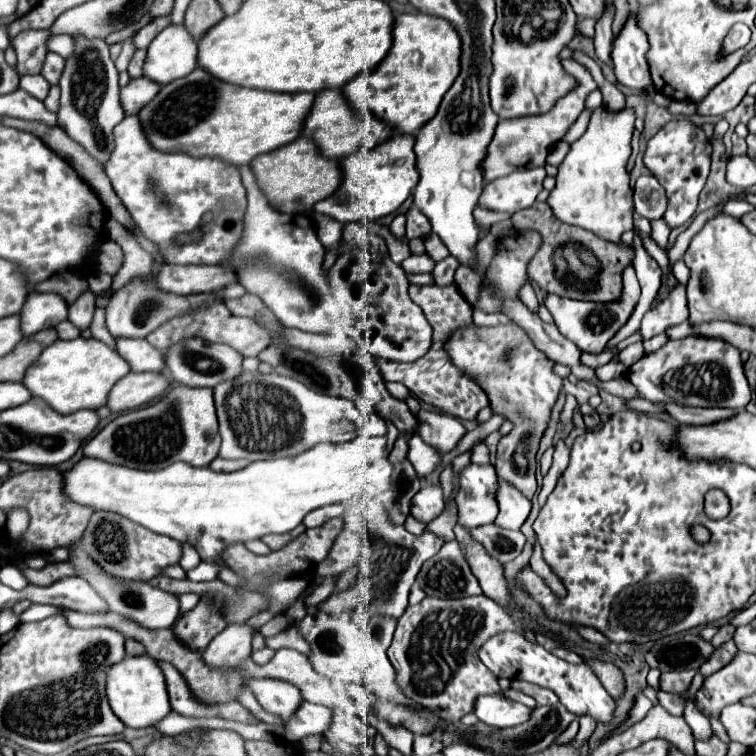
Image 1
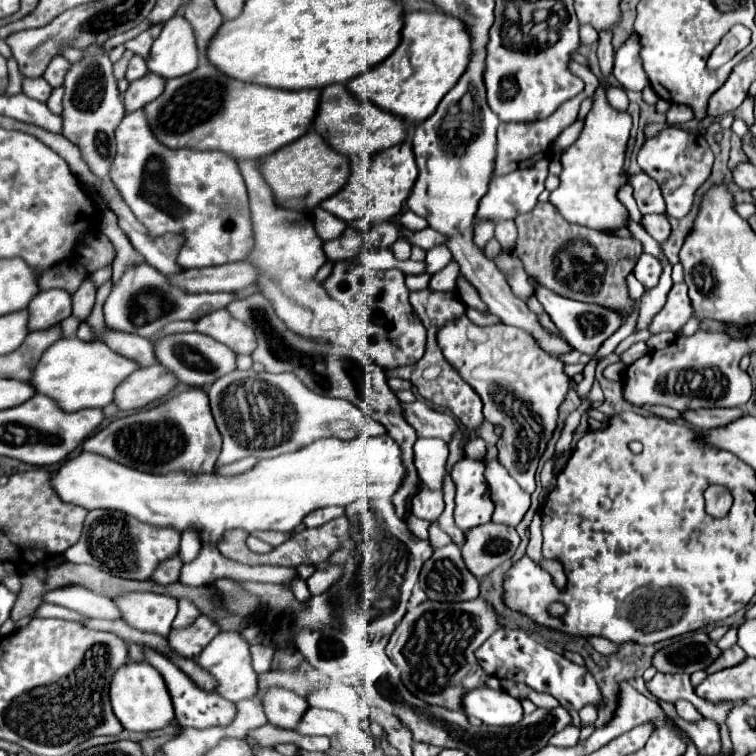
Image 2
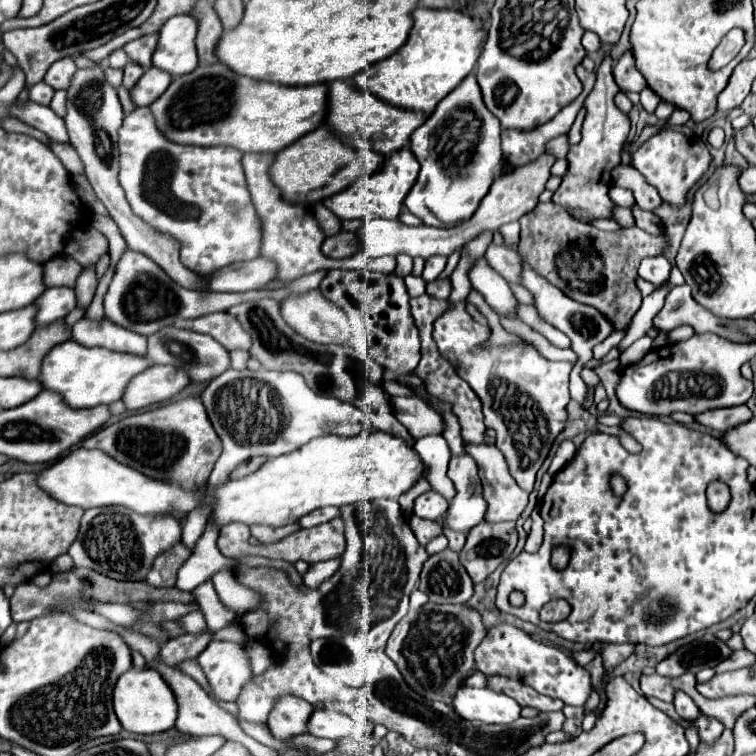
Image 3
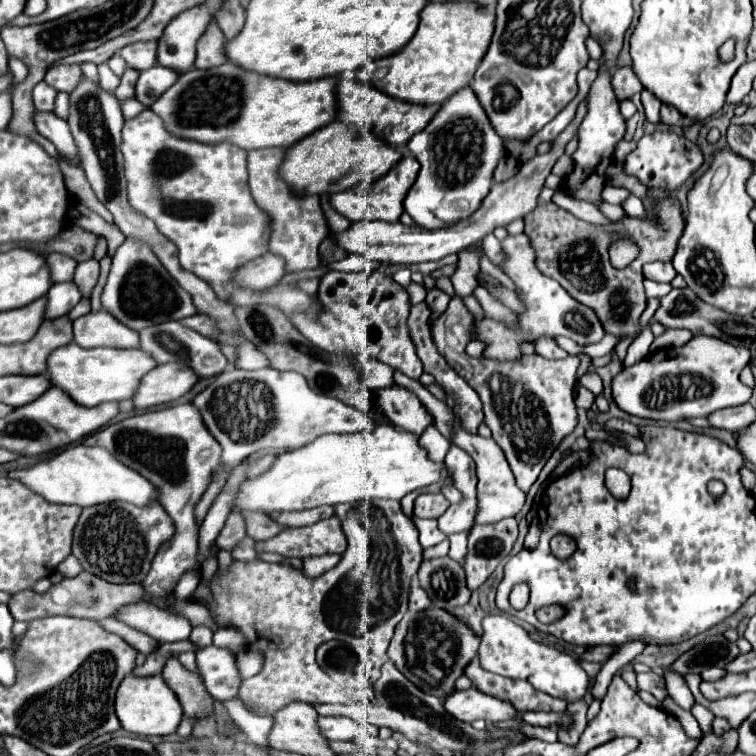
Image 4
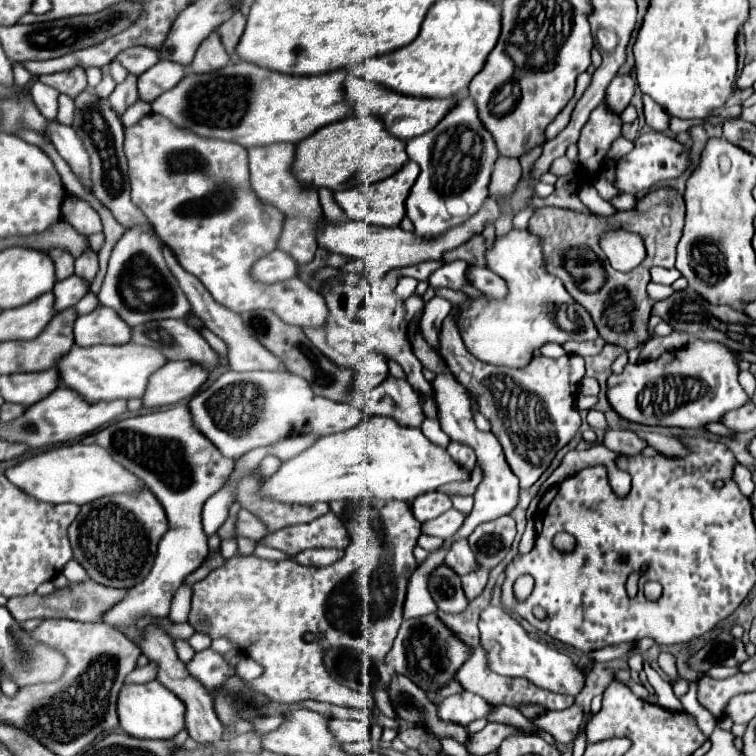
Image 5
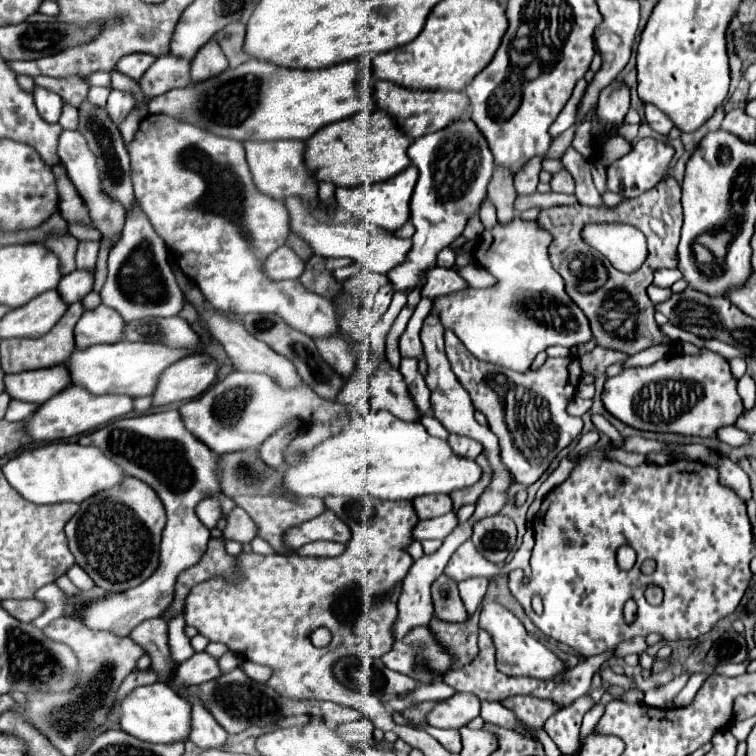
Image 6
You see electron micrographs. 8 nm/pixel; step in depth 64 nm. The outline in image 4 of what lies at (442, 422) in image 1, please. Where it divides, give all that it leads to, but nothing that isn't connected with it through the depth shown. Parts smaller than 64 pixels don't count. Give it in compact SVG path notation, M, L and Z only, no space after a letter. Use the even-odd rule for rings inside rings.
M402 386L376 390L376 406L392 420L394 426L400 426L416 436L432 426L432 416L426 412L422 402Z

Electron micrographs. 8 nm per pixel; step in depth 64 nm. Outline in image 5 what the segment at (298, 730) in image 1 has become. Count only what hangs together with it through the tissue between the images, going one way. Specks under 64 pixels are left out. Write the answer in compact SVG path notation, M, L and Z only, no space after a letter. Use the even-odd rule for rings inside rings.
M330 720L328 726L340 742L358 742L358 732L360 732L358 720Z

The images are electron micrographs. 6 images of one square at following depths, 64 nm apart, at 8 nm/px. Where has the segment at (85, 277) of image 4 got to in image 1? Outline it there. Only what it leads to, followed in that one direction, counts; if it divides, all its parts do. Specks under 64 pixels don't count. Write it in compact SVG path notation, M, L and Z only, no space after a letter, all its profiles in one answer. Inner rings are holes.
M84 292L72 306L70 306L70 314L68 314L68 320L80 328L80 330L88 330L90 328L90 322L94 318L94 292Z

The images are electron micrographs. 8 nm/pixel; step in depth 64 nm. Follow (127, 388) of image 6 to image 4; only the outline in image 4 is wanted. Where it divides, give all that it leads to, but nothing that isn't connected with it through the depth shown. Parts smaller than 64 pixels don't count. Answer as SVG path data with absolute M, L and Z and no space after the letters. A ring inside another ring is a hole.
M70 342L48 356L46 376L52 386L64 390L80 406L96 406L102 402L120 402L132 398L140 376L156 366L152 356L144 350L116 350L116 348L80 348Z

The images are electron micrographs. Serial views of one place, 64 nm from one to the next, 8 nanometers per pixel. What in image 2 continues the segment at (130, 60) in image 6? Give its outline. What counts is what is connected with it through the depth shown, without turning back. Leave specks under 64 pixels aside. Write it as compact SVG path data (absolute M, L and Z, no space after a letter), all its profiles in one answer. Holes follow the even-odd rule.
M154 24L152 28L144 30L144 32L142 32L142 34L138 34L136 38L128 40L124 46L126 46L128 50L132 50L134 54L140 54L142 58L146 58L146 56L148 56L148 52L150 52L152 42L154 42L154 40L156 40L156 36L160 34L160 30L162 30L162 24Z

